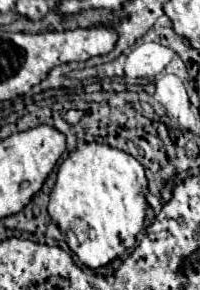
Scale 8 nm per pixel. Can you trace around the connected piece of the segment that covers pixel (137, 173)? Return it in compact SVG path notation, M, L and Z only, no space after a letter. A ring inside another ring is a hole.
M79 143L67 157L65 161L59 165L57 171L57 181L49 193L49 215L51 219L59 225L61 233L67 239L69 249L91 269L103 267L109 261L113 261L115 257L119 257L123 251L131 249L135 245L135 237L143 227L143 219L145 219L145 193L147 193L147 179L145 179L145 171L143 165L131 157L129 153L115 149L111 145L105 143ZM81 221L87 223L89 231L81 231Z

